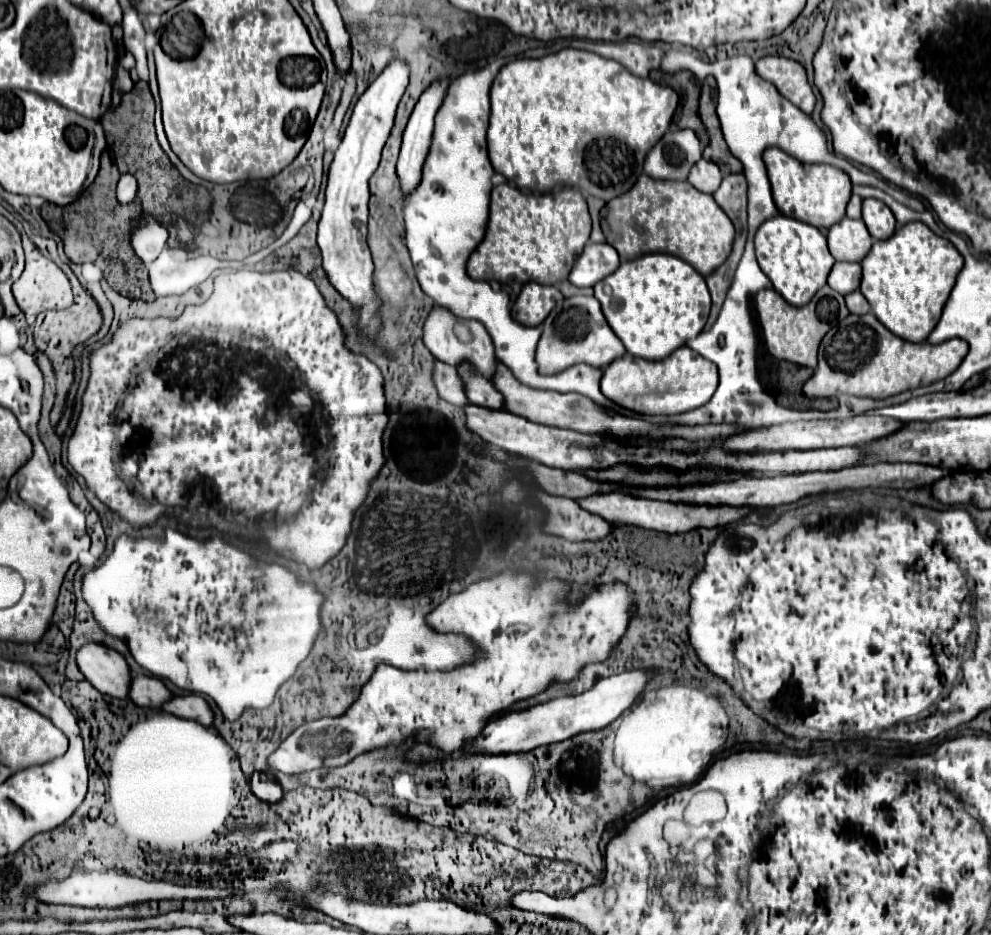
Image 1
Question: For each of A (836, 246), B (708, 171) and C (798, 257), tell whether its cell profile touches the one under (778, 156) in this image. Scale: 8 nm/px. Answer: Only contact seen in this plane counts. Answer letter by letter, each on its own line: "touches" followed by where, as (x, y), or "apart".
A: touches (836, 223)
B: apart
C: touches (799, 220)

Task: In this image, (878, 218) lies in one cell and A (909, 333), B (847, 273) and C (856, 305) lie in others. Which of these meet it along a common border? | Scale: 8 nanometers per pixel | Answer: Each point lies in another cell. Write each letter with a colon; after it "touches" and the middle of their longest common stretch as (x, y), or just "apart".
A: touches (888, 237)
B: apart
C: apart

